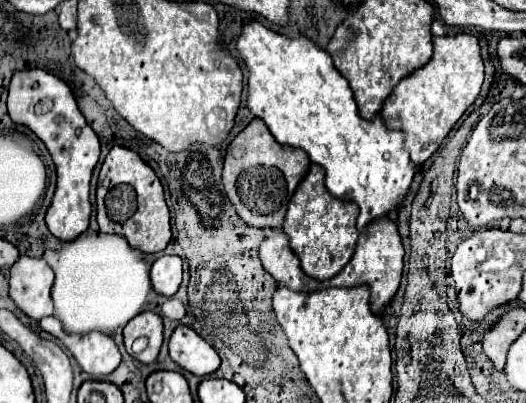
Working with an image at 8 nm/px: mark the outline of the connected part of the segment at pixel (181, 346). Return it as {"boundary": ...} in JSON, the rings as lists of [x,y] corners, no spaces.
{"boundary":[[[179,325],[173,331],[169,339],[169,355],[179,367],[199,377],[215,373],[221,365],[217,351],[191,327],[185,325]]]}

